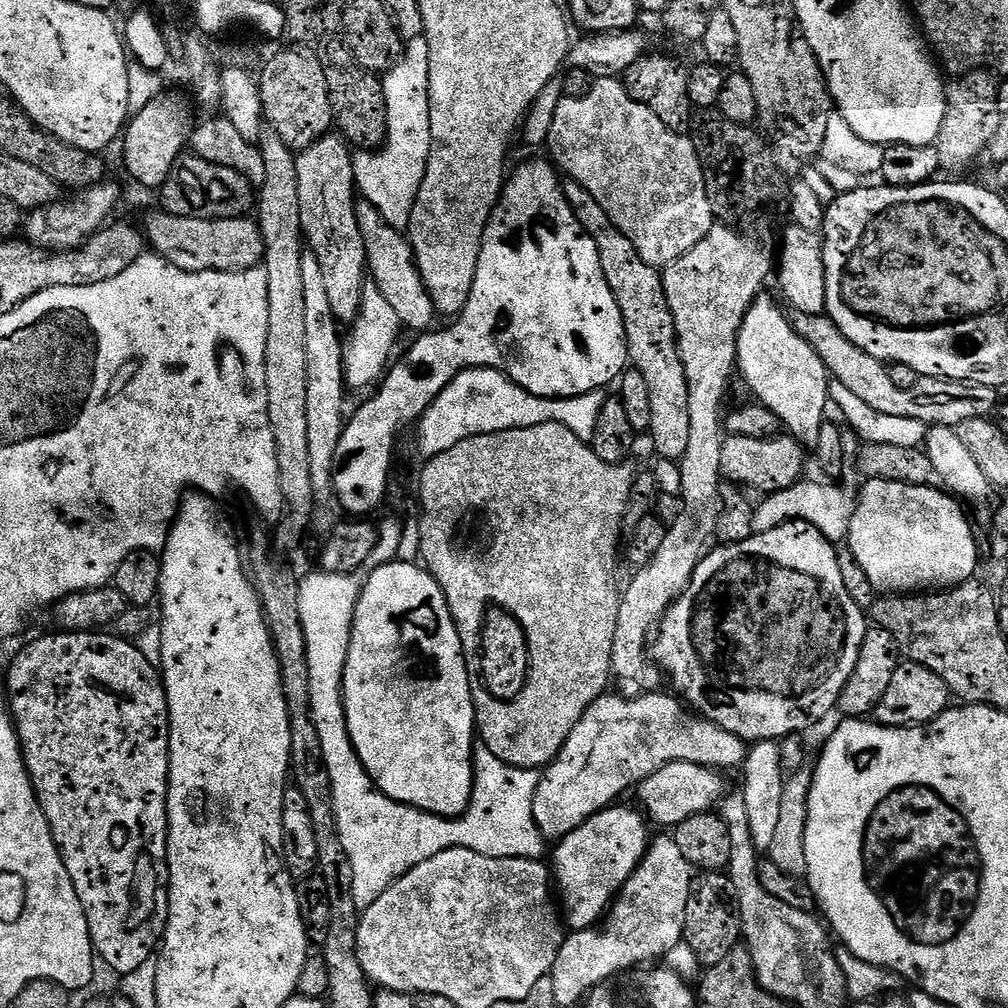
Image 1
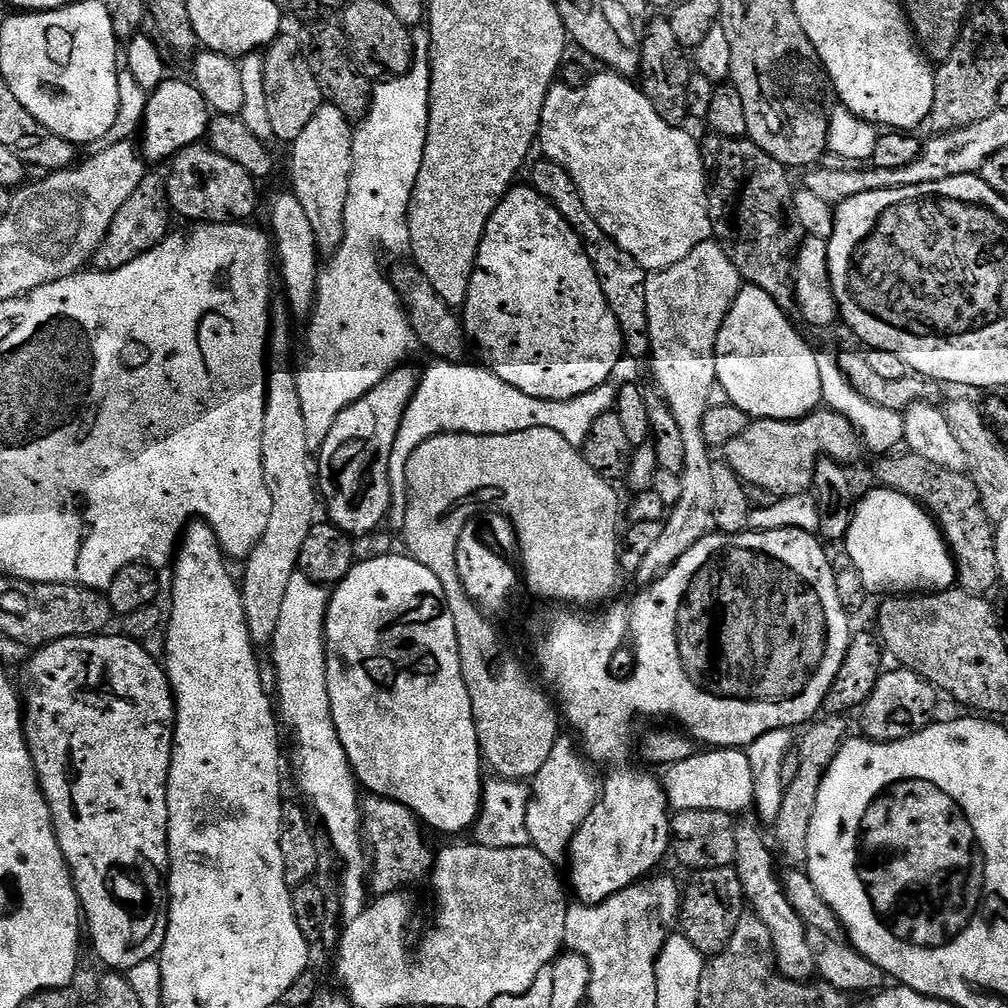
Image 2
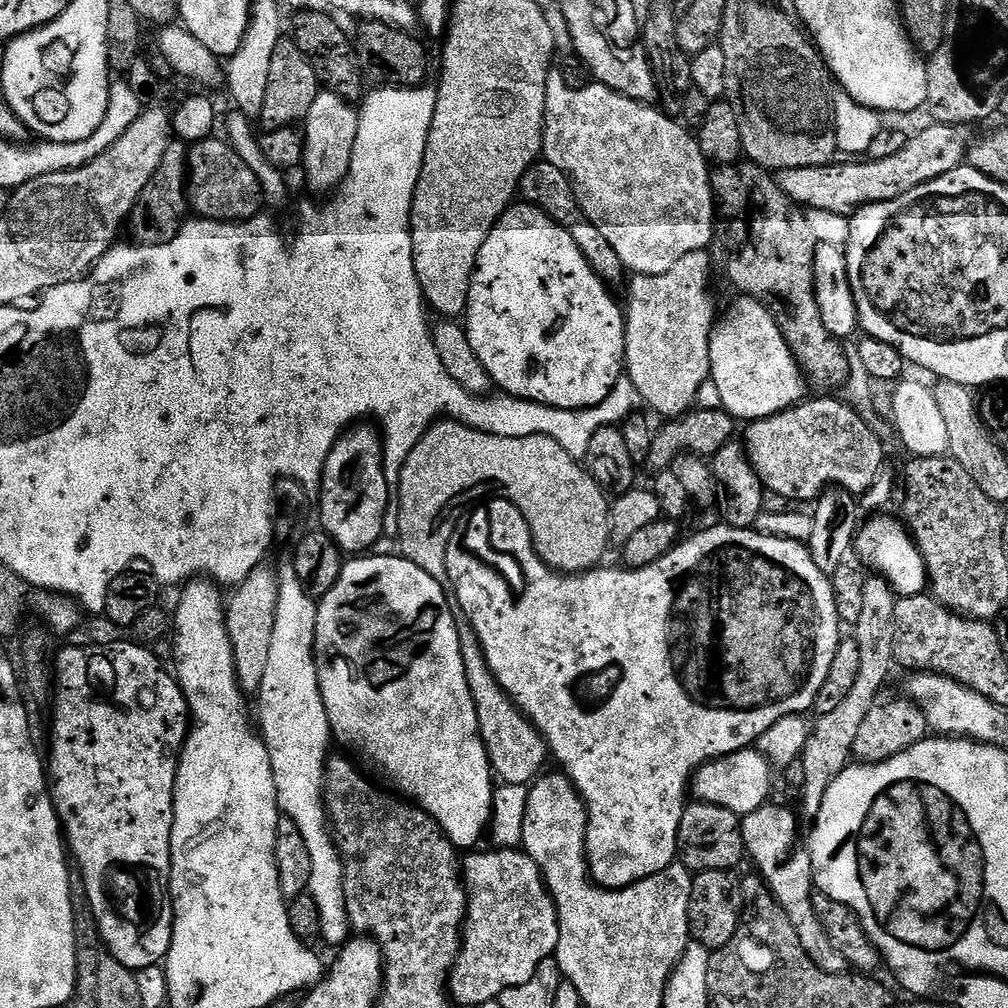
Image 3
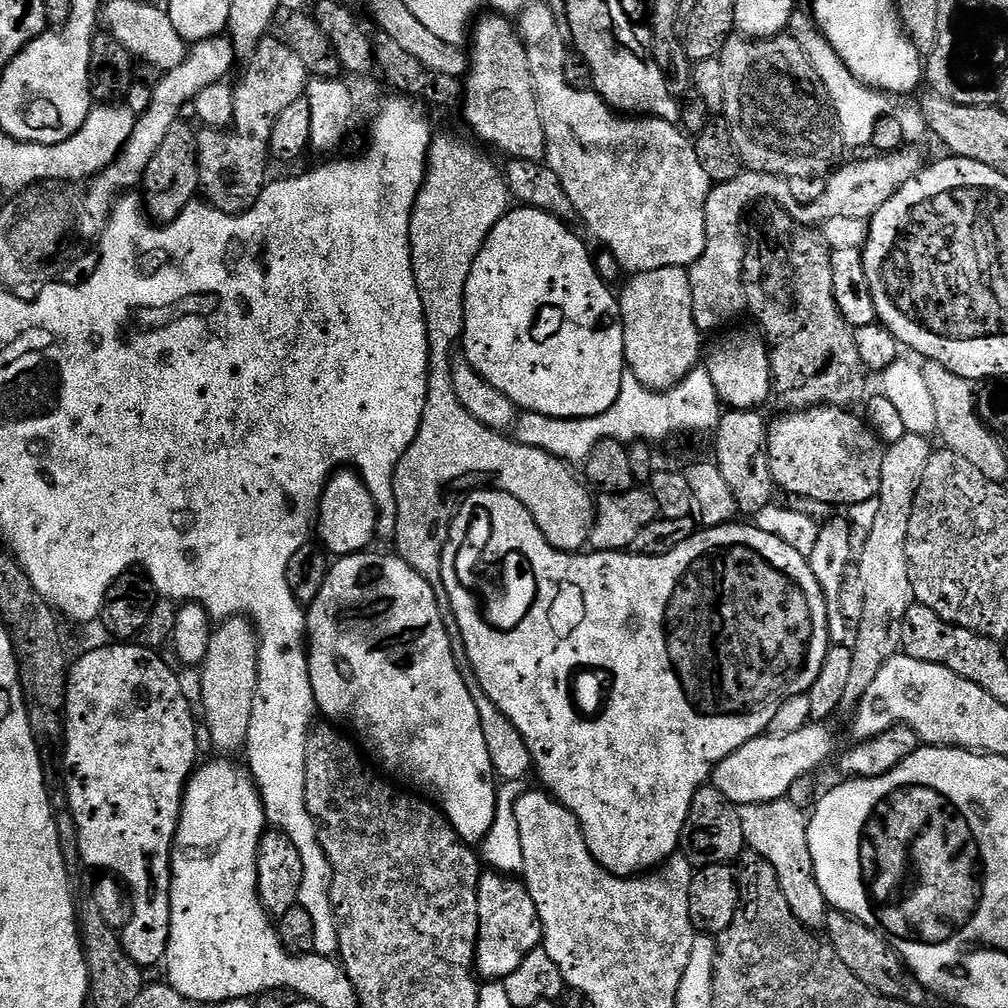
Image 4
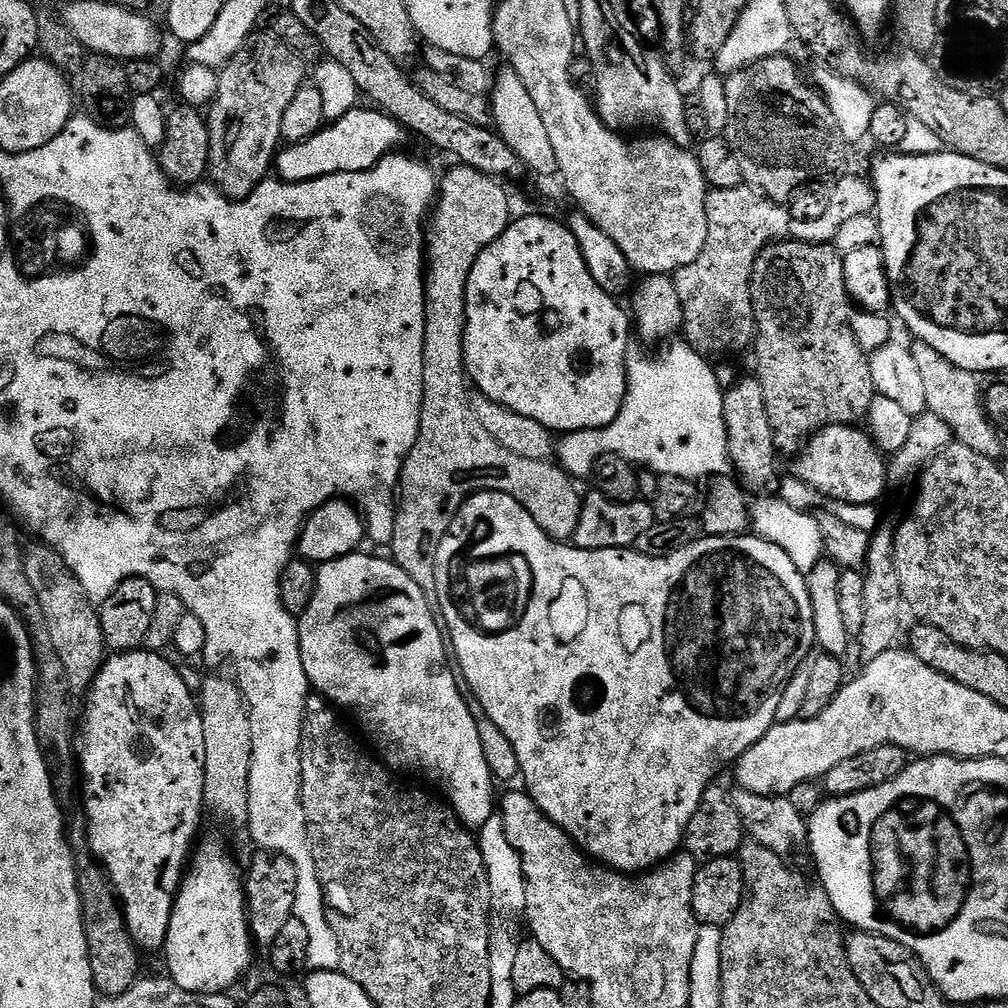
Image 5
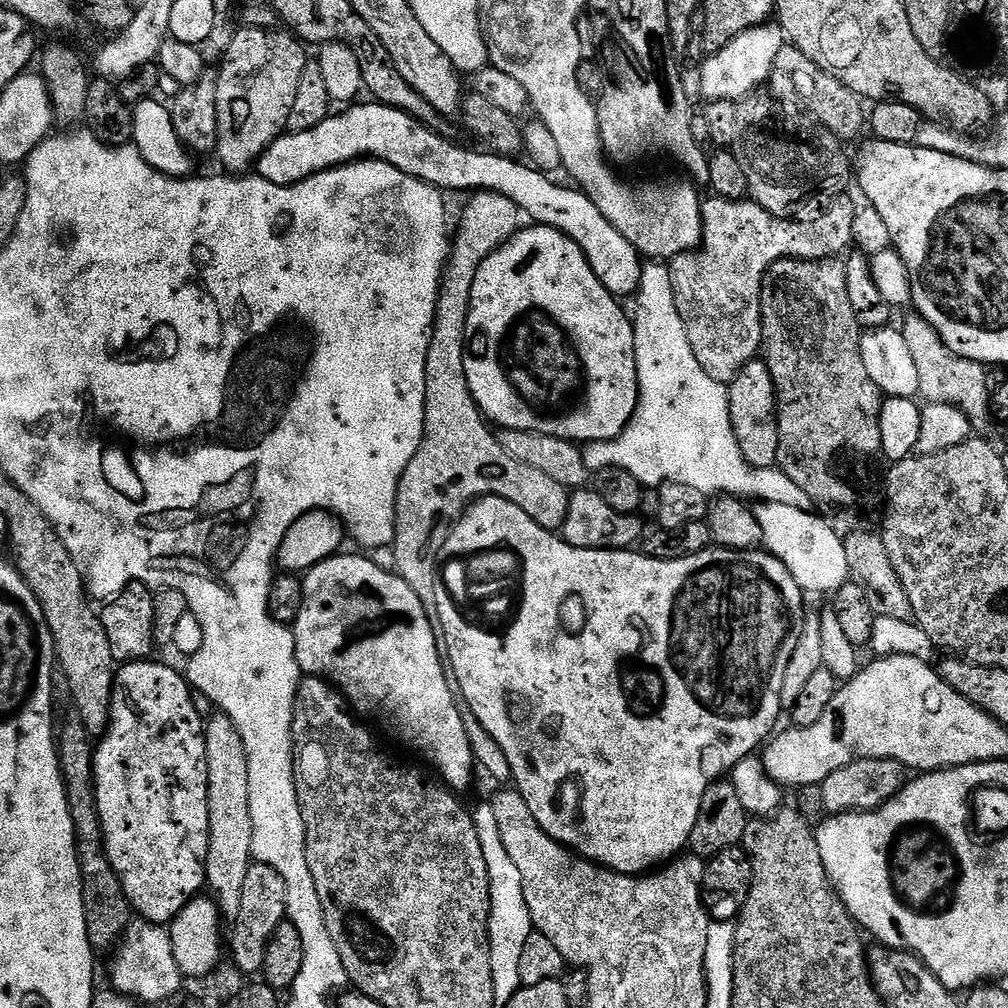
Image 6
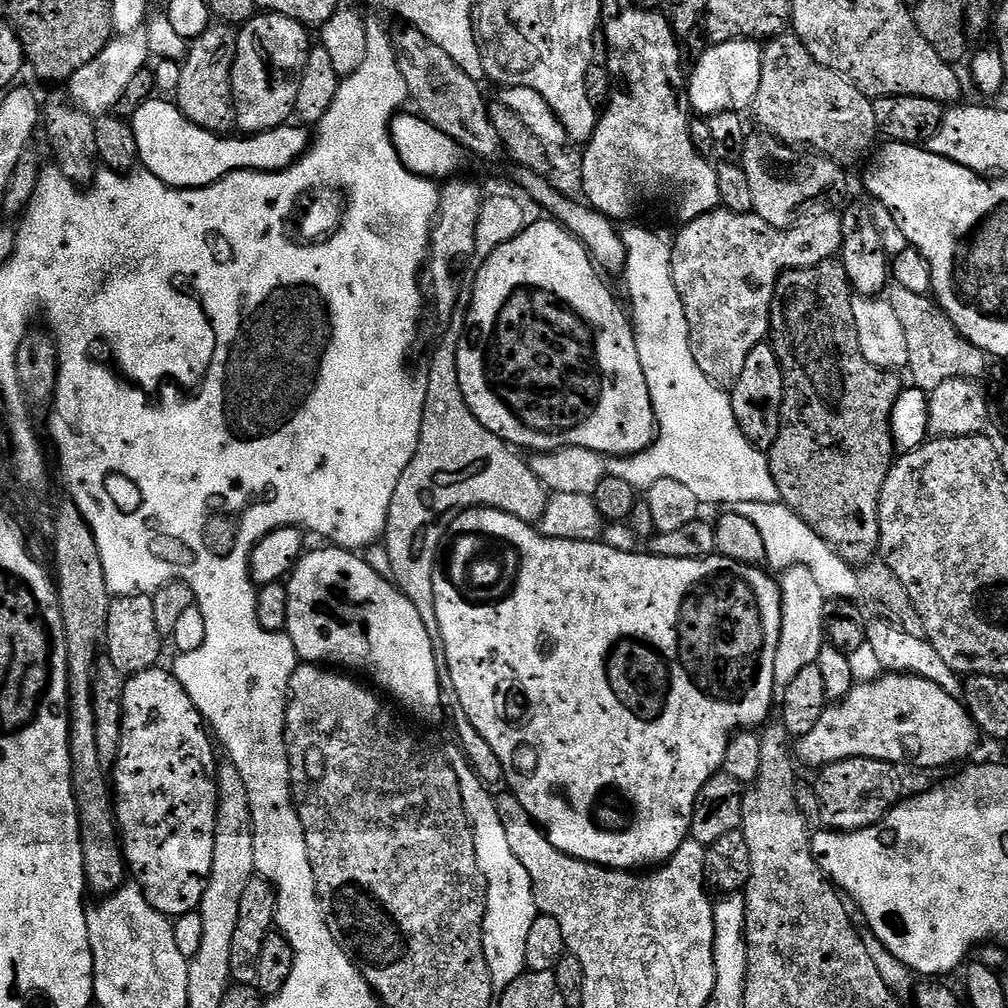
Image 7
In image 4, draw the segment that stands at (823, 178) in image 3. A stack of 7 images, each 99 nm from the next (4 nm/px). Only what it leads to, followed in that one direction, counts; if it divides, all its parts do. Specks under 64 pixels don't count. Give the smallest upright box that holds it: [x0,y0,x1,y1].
[688,146,926,334]

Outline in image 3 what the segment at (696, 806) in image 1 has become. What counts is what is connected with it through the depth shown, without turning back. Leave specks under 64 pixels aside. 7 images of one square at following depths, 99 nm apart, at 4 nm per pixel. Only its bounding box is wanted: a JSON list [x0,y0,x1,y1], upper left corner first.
[690,747,773,818]

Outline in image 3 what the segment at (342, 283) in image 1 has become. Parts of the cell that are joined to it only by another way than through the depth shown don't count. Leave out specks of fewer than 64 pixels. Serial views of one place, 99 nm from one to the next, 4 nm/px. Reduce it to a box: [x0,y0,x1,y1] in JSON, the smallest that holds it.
[302,90,358,193]

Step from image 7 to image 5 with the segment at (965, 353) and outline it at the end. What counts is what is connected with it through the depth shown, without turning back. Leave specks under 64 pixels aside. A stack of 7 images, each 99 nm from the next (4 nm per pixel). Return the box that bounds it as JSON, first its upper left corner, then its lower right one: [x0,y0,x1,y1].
[911,342,1006,462]

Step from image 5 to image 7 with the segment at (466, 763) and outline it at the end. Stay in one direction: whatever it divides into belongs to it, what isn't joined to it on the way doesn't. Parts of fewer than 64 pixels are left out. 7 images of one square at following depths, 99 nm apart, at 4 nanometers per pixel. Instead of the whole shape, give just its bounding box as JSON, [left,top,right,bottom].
[286,547,442,720]

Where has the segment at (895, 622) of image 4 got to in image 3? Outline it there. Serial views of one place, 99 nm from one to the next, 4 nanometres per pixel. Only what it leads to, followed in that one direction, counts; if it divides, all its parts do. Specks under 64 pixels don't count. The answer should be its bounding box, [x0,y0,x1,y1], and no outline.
[798,574,897,822]

